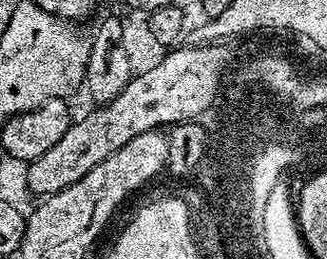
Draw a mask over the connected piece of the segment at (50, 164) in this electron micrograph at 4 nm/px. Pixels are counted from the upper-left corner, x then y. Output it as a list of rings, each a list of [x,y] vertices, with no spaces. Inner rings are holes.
[[[184,45],[168,50],[164,59],[143,72],[132,74],[131,80],[117,97],[96,106],[83,121],[72,122],[70,129],[41,157],[30,160],[27,187],[35,197],[56,195],[61,189],[81,181],[89,169],[101,165],[105,157],[117,153],[121,145],[129,145],[133,137],[162,128],[162,123],[183,123],[198,120],[212,110],[223,74],[227,71],[227,51],[223,45]]]

